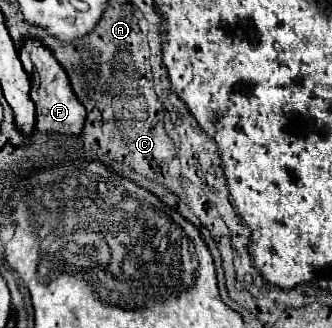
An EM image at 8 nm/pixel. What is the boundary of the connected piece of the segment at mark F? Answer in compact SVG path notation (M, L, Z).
M30 39L20 49L20 61L32 83L30 95L32 95L32 101L36 103L36 129L44 135L50 135L50 133L60 133L66 137L82 135L82 127L86 121L86 109L76 99L76 95L70 87L68 75L60 67L60 63L54 59L52 51L46 49L38 39Z

